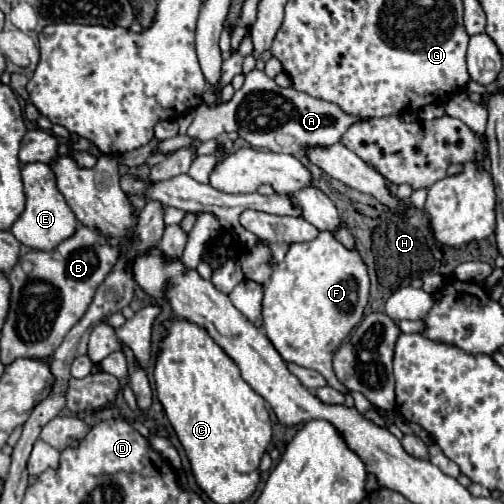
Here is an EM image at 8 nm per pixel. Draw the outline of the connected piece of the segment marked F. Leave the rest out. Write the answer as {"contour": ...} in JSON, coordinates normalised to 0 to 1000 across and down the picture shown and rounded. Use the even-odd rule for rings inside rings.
{"contour":[[[631,460],[631,468],[623,476],[575,488],[563,516],[544,528],[544,540],[532,556],[532,563],[524,567],[524,599],[520,599],[524,603],[524,611],[520,611],[524,659],[528,659],[532,675],[544,683],[544,690],[552,694],[552,702],[567,718],[583,718],[591,726],[631,734],[651,758],[651,766],[685,782],[690,778],[702,790],[710,817],[738,813],[742,806],[714,778],[690,774],[669,752],[663,734],[659,734],[659,706],[663,706],[663,694],[675,687],[675,679],[690,667],[690,659],[718,635],[718,623],[722,623],[722,611],[730,599],[730,575],[734,575],[730,528],[722,524],[714,496],[710,492],[694,496],[683,484],[675,484],[663,472],[663,460]]]}

